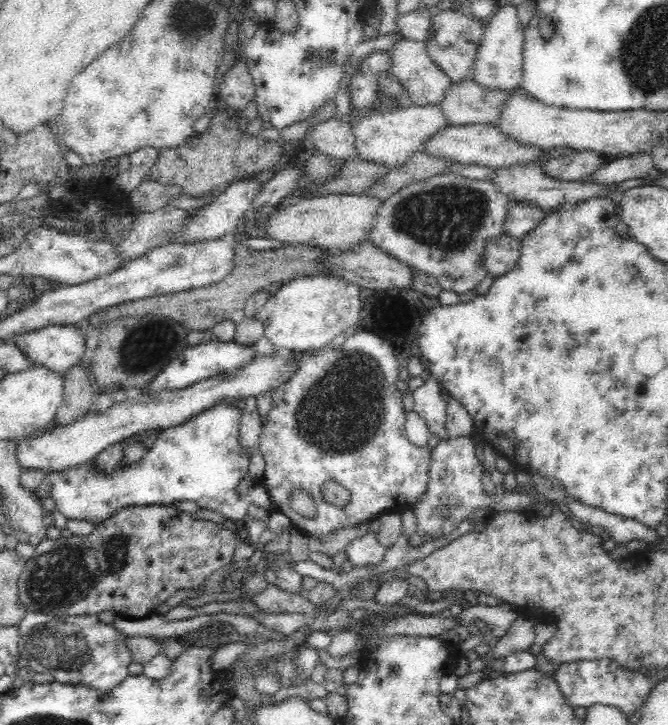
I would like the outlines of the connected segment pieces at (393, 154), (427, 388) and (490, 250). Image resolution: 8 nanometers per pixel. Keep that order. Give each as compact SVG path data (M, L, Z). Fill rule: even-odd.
M391 104L382 110L362 113L360 120L356 120L351 128L360 159L388 167L400 167L408 164L412 156L418 156L436 134L450 126L440 106L400 108Z
M432 376L425 377L424 384L413 393L413 411L426 422L430 436L438 442L449 437L446 421L449 397Z
M509 235L500 236L500 240L490 240L484 252L483 263L492 276L499 277L510 272L522 253L522 242Z

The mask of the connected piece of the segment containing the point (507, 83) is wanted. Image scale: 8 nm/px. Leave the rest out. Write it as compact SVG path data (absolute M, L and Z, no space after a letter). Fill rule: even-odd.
M500 4L497 13L484 25L482 42L474 59L472 79L494 90L510 91L521 87L525 28L518 19L516 6Z

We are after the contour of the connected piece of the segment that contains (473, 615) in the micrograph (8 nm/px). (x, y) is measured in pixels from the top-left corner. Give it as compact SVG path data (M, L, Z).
M505 603L503 606L474 606L462 612L458 623L471 627L476 619L480 619L491 629L492 634L497 639L504 637L509 627L518 619L514 605Z

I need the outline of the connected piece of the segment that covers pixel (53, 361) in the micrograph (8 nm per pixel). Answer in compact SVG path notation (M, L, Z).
M48 325L37 331L17 335L14 341L33 365L46 367L62 376L69 368L83 364L87 360L84 355L86 336L79 325Z

